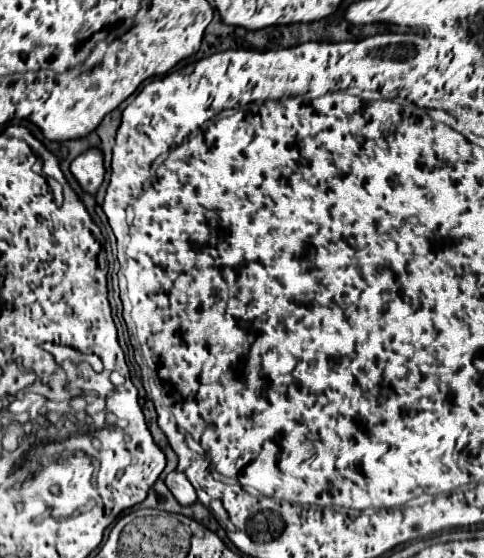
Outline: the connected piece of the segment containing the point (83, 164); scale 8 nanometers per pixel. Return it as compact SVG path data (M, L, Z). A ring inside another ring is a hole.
M89 149L85 153L81 153L73 163L71 163L71 173L75 175L77 183L81 185L81 189L85 193L95 195L97 189L103 183L103 155L97 149Z

